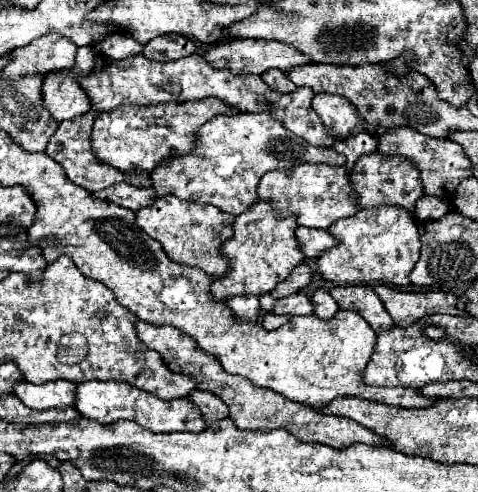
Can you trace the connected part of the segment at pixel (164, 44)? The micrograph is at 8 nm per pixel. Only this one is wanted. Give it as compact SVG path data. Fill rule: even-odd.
M166 34L160 38L150 40L144 46L144 56L148 60L158 60L158 62L170 62L170 60L180 60L196 52L194 42L188 36L180 34Z

